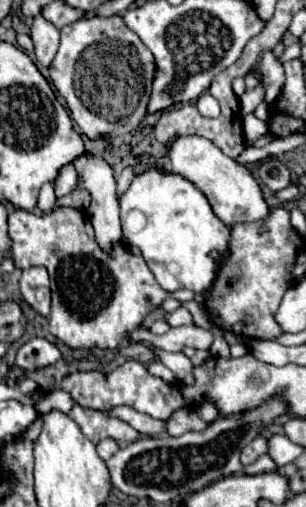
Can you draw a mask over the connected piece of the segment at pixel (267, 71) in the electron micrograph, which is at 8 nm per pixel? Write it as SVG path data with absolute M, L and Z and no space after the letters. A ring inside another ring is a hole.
M265 51L253 70L256 71L259 82L265 87L265 101L273 103L279 97L285 83L283 65L278 62L273 51Z

